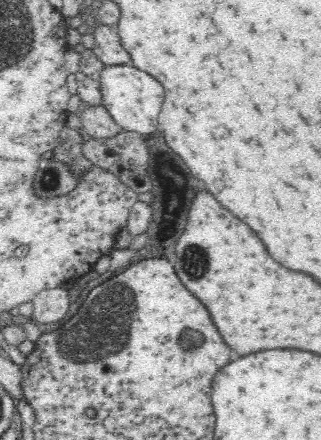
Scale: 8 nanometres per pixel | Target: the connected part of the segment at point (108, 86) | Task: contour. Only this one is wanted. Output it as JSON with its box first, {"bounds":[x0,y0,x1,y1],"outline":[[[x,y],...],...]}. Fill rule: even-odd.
{"bounds":[98,64,166,133],"outline":[[[131,64],[106,66],[98,78],[102,94],[102,104],[109,111],[114,121],[126,132],[154,133],[158,125],[158,115],[162,111],[162,103],[166,97],[164,87],[152,79],[148,73],[144,75],[142,71]],[[144,89],[146,89],[146,99],[144,99]]]}

